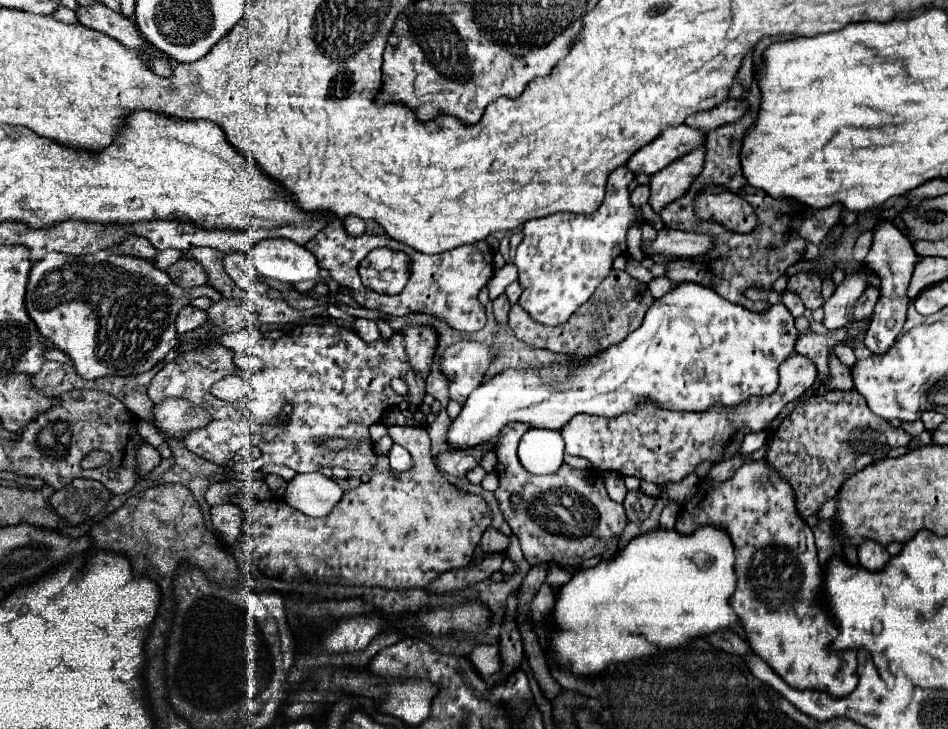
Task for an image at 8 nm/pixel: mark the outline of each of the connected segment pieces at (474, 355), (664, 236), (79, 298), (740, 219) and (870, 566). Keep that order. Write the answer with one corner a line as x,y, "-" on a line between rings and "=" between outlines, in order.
456,342
440,354
438,370
448,380
448,394
458,404
464,404
474,388
478,388
488,372
494,352
480,342
=
662,228
658,230
656,240
650,246
644,246
644,252
662,252
672,256
702,256
702,252
710,252
712,246
714,240
710,240
710,236
=
106,250
88,256
46,254
30,270
26,286
26,310
34,324
38,324
40,334
72,358
78,376
136,376
152,370
176,346
174,320
178,312
198,296
206,296
212,302
220,300
220,294
212,286
198,286
190,290
178,288
166,272
154,268
152,262
142,258
118,256
=
718,188
702,192
698,214
702,218
714,218
716,222
722,222
726,228
740,234
752,232
756,228
756,214
750,204
740,196
=
868,540
858,548
858,558
860,558
860,566
866,570
882,570
888,562
890,562
890,554
886,552
884,546

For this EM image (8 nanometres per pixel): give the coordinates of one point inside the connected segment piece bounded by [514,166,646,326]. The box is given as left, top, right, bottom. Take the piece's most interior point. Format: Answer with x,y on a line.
563,257

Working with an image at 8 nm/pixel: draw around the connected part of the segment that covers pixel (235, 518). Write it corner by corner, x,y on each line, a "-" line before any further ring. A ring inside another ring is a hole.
218,504
212,506
212,526
222,534
228,546
236,546
238,538
242,536
244,526
244,510
236,504

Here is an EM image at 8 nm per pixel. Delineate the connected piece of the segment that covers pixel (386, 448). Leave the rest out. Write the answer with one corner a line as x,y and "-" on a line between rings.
384,436
384,438
380,438
378,442
372,442
372,452
374,452
376,456
388,456
392,444
394,444
392,438
390,438
390,436

